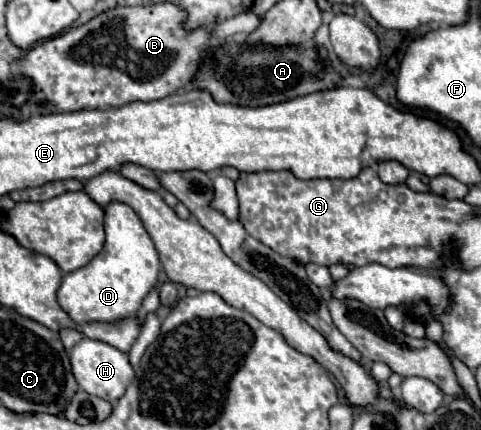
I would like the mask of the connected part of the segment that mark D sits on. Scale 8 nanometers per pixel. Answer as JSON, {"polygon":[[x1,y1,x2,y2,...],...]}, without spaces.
{"polygon":[[110,202,104,206,106,242,102,252,86,266,66,274,58,288,60,308,76,322,112,322,134,316,144,296,156,286,160,260,152,246,150,234,144,230,138,214,124,202]]}

